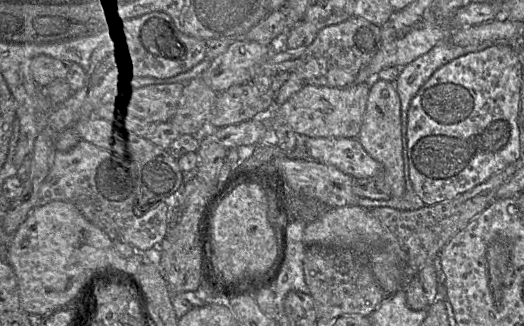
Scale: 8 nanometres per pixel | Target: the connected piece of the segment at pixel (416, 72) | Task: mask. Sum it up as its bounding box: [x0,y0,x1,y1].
[395,38,494,138]

